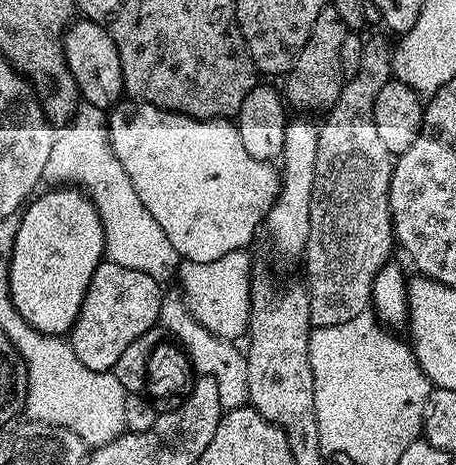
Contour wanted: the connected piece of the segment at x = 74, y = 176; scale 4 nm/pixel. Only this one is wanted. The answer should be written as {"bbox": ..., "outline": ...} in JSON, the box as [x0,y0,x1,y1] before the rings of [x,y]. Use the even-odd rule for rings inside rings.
{"bbox":[44,103,181,283],"outline":[[[86,103],[80,104],[71,120],[56,132],[53,151],[49,151],[49,159],[45,162],[44,178],[55,187],[74,187],[83,190],[87,198],[97,207],[97,215],[103,228],[103,251],[106,260],[121,263],[121,267],[130,267],[132,271],[145,271],[149,279],[166,283],[176,276],[181,264],[179,253],[169,243],[165,231],[157,224],[157,219],[145,211],[145,203],[141,203],[141,195],[137,195],[137,187],[129,175],[125,175],[125,167],[121,167],[121,159],[113,151],[111,141],[107,138],[108,114],[101,107],[93,107]]]}

